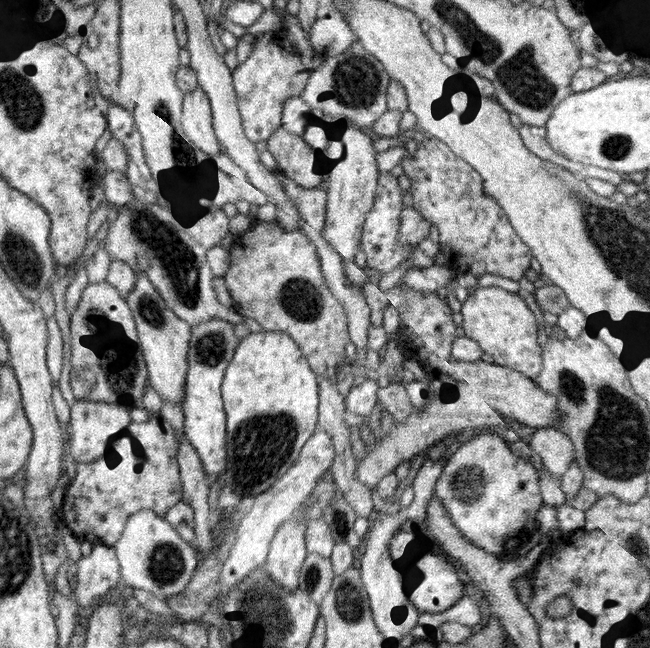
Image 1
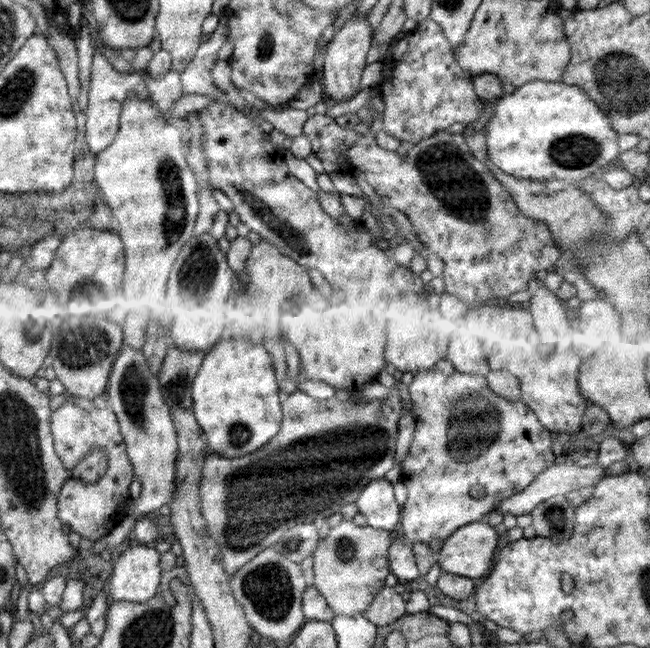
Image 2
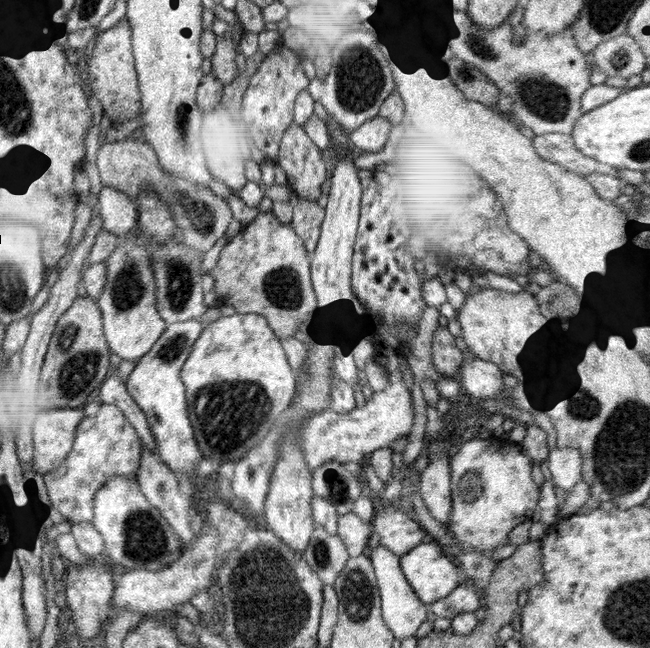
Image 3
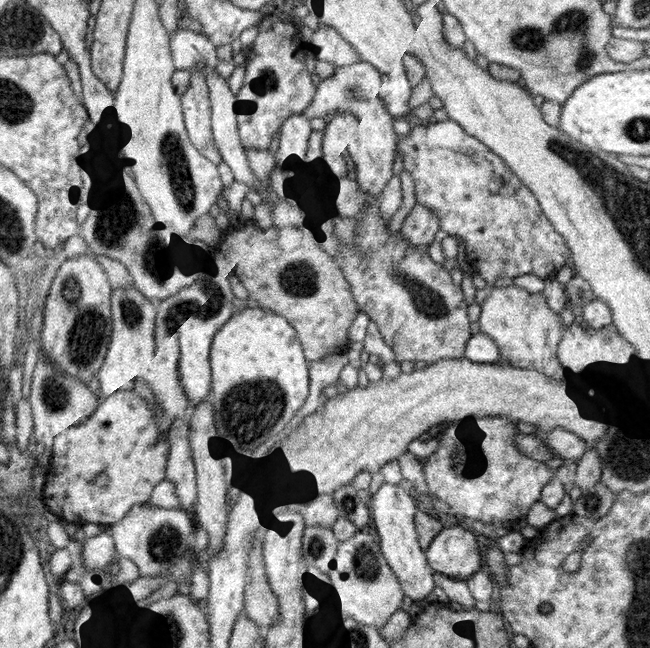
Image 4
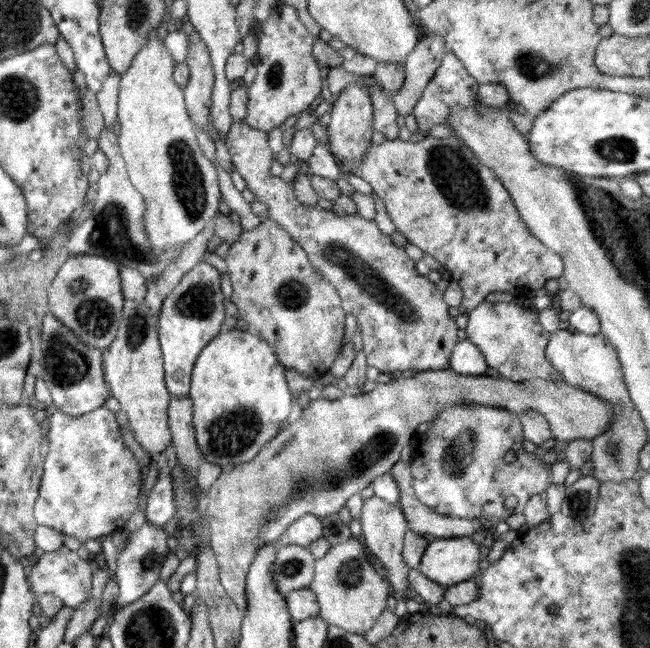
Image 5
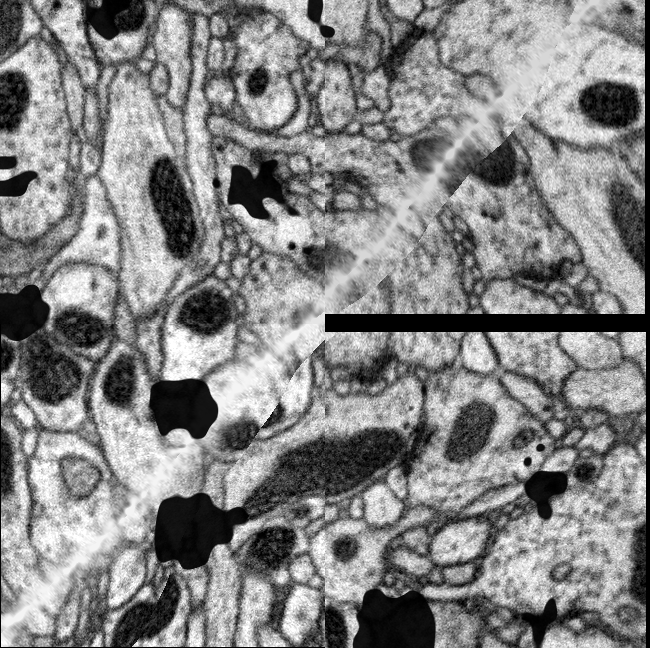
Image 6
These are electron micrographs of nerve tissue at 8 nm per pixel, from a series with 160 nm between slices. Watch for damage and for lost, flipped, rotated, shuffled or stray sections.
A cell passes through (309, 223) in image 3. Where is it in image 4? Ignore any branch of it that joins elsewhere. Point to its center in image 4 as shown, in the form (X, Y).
(350, 200)

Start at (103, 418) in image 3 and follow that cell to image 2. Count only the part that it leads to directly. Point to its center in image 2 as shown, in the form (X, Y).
(93, 509)

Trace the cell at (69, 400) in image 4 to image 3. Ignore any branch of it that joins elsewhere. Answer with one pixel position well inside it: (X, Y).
(55, 429)

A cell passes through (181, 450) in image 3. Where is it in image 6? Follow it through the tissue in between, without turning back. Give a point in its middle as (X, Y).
(201, 327)

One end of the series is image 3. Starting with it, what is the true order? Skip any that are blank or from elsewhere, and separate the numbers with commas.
3, 1, 4, 5, 6, 2

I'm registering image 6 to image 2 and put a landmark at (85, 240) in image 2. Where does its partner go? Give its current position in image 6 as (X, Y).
(78, 262)

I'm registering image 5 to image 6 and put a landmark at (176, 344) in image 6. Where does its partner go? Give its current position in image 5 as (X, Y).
(176, 321)

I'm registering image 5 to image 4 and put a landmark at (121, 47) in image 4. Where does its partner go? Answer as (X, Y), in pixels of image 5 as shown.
(127, 42)

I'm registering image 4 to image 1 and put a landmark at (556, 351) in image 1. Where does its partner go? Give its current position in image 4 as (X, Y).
(579, 352)

